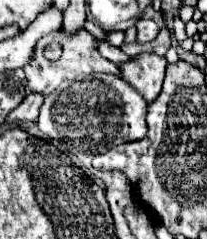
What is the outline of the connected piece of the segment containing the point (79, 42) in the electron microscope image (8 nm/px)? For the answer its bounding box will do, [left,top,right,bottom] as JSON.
[25,26,121,96]

